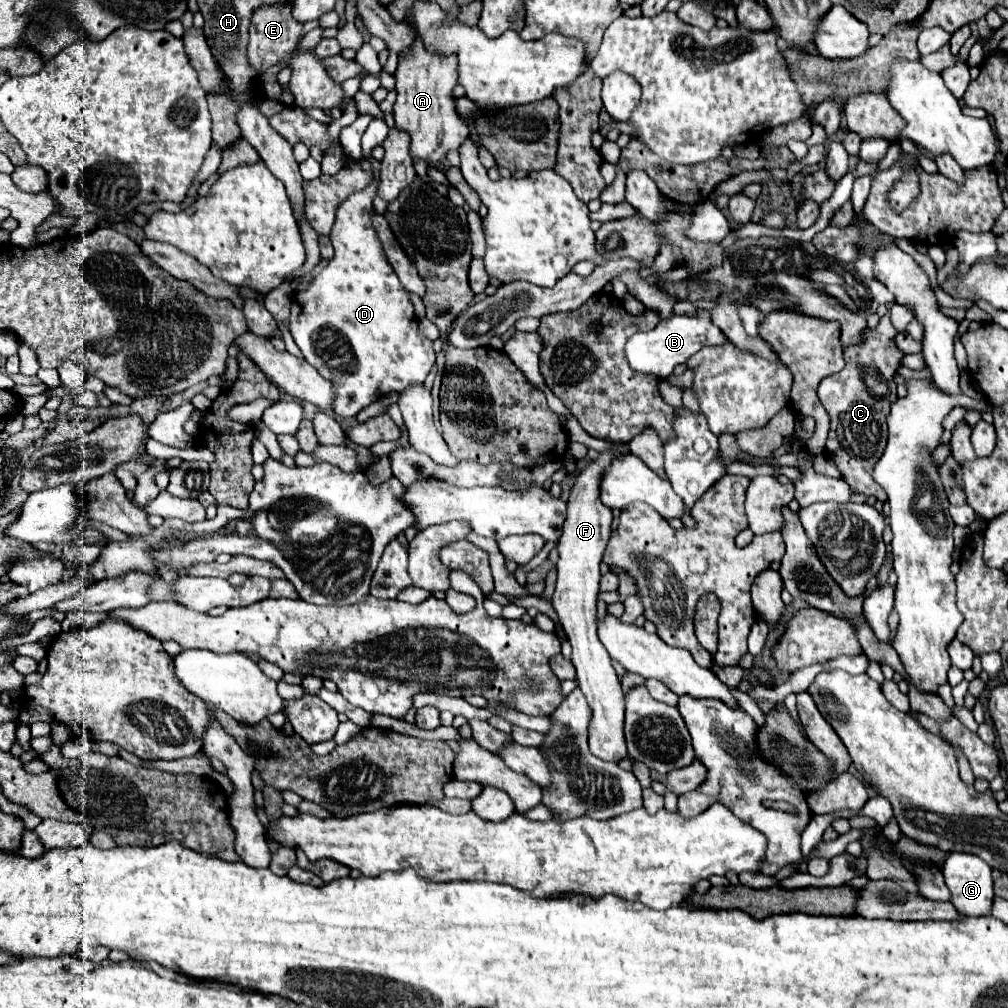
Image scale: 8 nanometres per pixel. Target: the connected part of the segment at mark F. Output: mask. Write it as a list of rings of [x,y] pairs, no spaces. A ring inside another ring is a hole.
[[[603,452],[597,460],[593,460],[587,470],[583,470],[575,486],[571,490],[567,502],[567,518],[563,524],[563,534],[559,538],[559,562],[557,562],[557,584],[553,592],[553,608],[559,614],[563,630],[573,646],[571,662],[577,670],[577,684],[583,690],[589,706],[591,706],[591,722],[589,722],[589,750],[601,758],[611,762],[621,762],[627,758],[627,746],[623,736],[623,690],[621,682],[611,666],[611,658],[601,646],[597,638],[597,620],[595,620],[595,604],[599,592],[599,564],[605,552],[605,546],[611,536],[611,508],[607,508],[599,498],[599,484],[603,470],[617,456],[611,452]]]

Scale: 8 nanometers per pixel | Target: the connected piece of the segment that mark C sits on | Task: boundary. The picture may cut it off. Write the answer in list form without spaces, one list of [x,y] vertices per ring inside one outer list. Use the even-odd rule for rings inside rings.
[[[883,316],[875,330],[865,332],[865,340],[857,346],[847,346],[845,368],[839,374],[827,376],[819,384],[819,400],[825,406],[831,418],[831,430],[827,438],[827,454],[837,464],[841,478],[855,490],[865,496],[877,496],[877,500],[887,502],[887,494],[875,480],[873,468],[883,456],[887,444],[887,414],[889,406],[895,400],[895,372],[901,366],[903,352],[895,344],[897,330],[893,328],[889,316]],[[869,386],[887,386],[891,388],[885,396],[875,396]]]

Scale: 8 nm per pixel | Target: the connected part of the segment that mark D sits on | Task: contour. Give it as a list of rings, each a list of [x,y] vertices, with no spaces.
[[[373,120],[361,138],[361,170],[369,170],[371,186],[351,194],[337,208],[337,218],[333,230],[329,234],[331,244],[335,248],[333,260],[319,272],[319,276],[311,282],[305,292],[297,292],[291,304],[291,334],[305,360],[329,382],[333,382],[333,412],[341,418],[357,416],[365,406],[381,398],[383,394],[403,394],[409,386],[421,384],[435,364],[433,342],[423,338],[419,332],[419,322],[415,318],[415,310],[411,304],[411,294],[401,286],[397,274],[389,266],[385,252],[381,250],[381,242],[371,222],[373,198],[377,192],[377,178],[373,174],[371,150],[383,144],[389,128],[383,120]]]

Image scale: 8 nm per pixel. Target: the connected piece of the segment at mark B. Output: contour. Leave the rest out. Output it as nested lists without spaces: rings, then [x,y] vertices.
[[[697,310],[695,314],[683,314],[673,318],[663,318],[659,324],[649,332],[637,332],[627,342],[627,360],[629,366],[643,374],[655,374],[657,378],[667,378],[673,374],[673,368],[677,364],[685,364],[695,352],[699,352],[703,346],[721,346],[727,344],[727,336],[711,322],[709,310]]]

